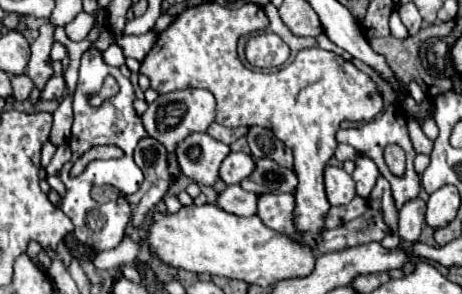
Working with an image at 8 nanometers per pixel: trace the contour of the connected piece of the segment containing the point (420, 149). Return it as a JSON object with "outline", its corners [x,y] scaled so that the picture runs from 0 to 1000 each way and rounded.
{"outline":[[[881,412],[881,439],[885,439],[885,466],[890,466],[898,514],[903,520],[933,520],[937,480],[916,452],[911,425],[903,425],[903,412]]]}

